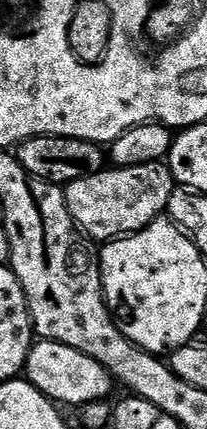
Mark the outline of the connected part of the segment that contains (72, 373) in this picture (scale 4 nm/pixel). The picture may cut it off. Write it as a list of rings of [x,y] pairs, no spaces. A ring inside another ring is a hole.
[[[39,339],[31,343],[24,376],[32,386],[36,386],[36,390],[40,390],[58,406],[81,406],[88,402],[104,400],[111,395],[109,392],[116,388],[114,377],[107,368],[100,366],[100,362],[96,362],[96,358],[88,358],[88,354],[80,354],[80,350],[72,350],[72,346],[64,346],[51,340]]]

